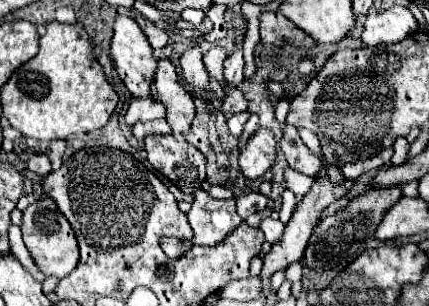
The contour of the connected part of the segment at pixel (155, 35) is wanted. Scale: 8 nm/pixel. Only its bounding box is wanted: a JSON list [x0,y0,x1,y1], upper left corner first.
[136,16,168,50]

